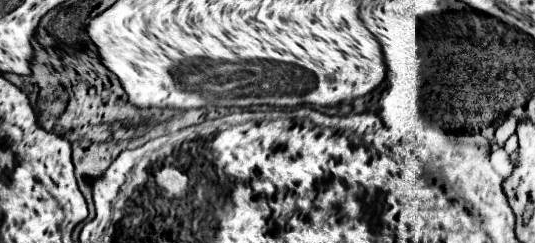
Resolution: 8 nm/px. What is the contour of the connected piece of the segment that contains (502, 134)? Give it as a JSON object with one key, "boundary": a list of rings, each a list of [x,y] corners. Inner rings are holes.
{"boundary":[[[505,121],[505,123],[495,131],[495,143],[497,143],[497,145],[503,145],[513,133],[515,133],[515,121]]]}

